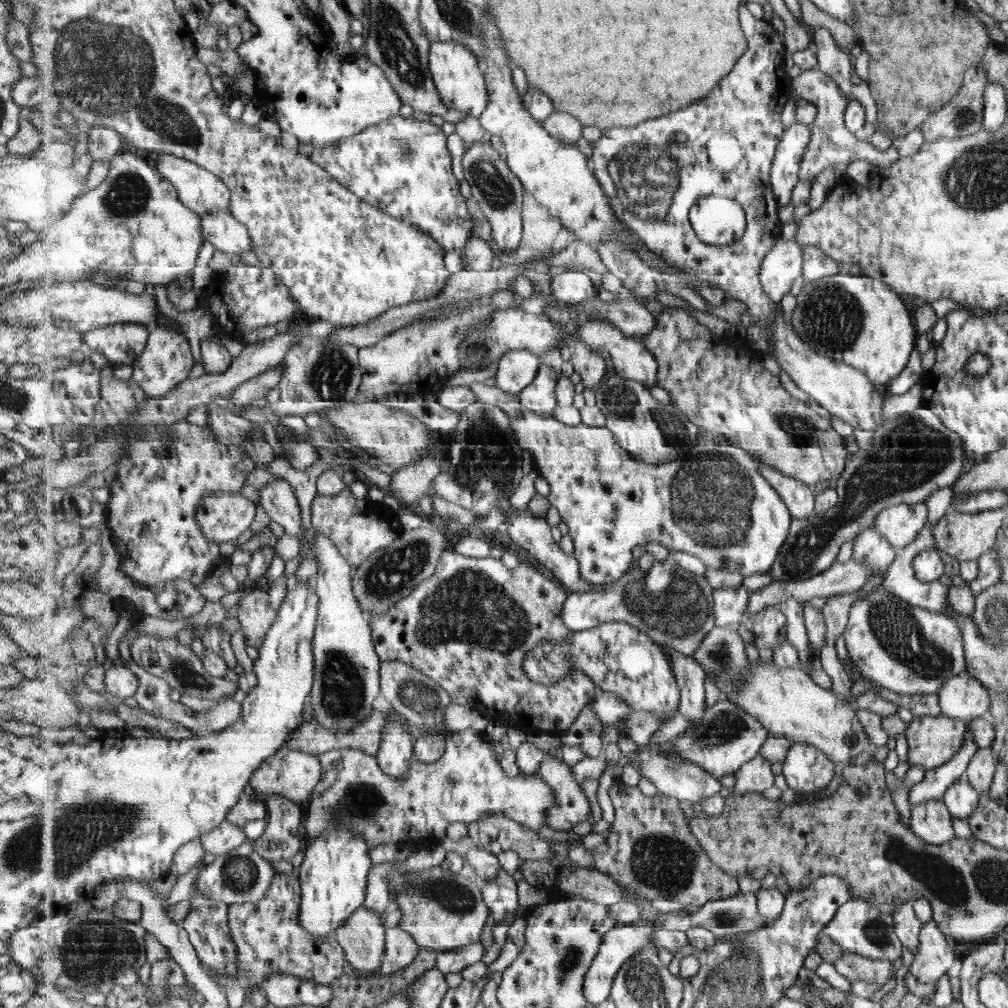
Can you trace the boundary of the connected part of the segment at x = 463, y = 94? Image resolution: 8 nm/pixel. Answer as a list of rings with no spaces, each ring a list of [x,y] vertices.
[[[453,40],[432,41],[430,69],[443,104],[447,105],[447,108],[466,112],[469,117],[481,118],[488,107],[490,96],[485,72],[480,67],[478,56],[475,56],[466,46],[457,44]]]

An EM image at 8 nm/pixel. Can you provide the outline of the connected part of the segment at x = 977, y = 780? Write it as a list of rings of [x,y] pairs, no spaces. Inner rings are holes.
[[[977,748],[963,775],[967,778],[967,783],[971,789],[975,789],[978,794],[987,791],[990,788],[996,764],[997,761],[990,749]]]

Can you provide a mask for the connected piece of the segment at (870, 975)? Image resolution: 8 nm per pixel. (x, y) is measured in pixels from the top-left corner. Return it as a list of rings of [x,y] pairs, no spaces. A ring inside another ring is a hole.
[[[845,952],[835,963],[836,969],[849,981],[867,981],[885,986],[894,978],[893,963],[887,959],[872,959],[857,953]]]

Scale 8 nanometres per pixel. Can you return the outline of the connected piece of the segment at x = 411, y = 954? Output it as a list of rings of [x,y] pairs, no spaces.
[[[403,927],[386,928],[386,951],[380,970],[390,975],[399,969],[406,969],[419,954],[420,946]]]

